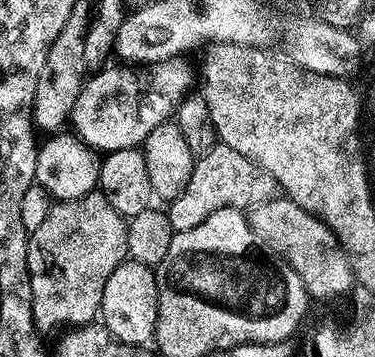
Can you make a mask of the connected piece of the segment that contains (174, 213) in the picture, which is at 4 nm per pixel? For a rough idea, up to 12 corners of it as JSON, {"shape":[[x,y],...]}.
{"shape":[[215,145],[169,200],[174,232],[216,209],[279,198],[278,183],[248,157]]}

